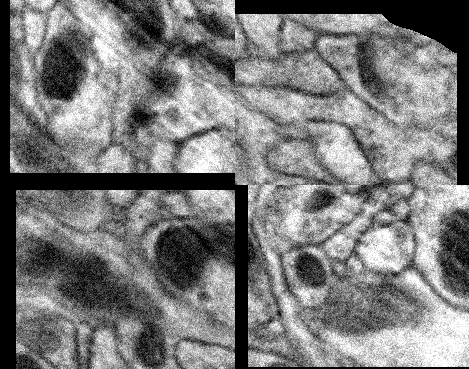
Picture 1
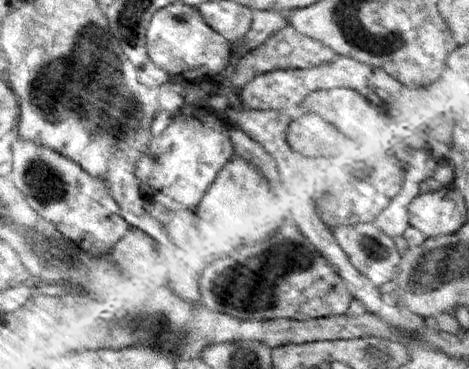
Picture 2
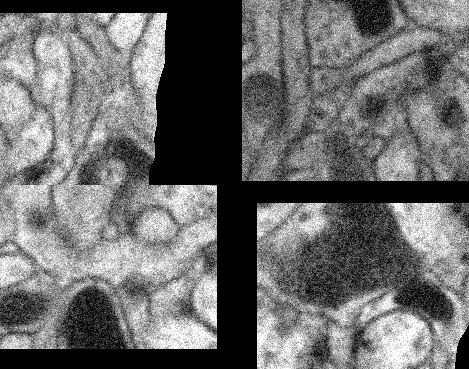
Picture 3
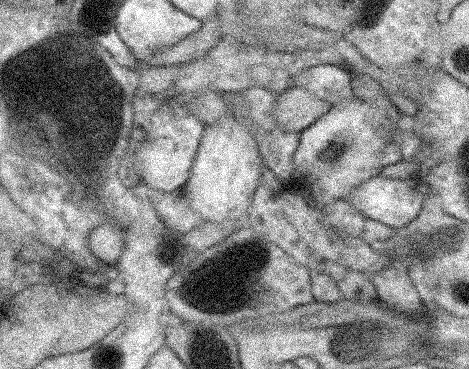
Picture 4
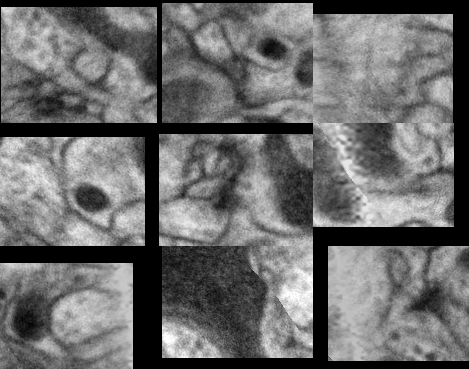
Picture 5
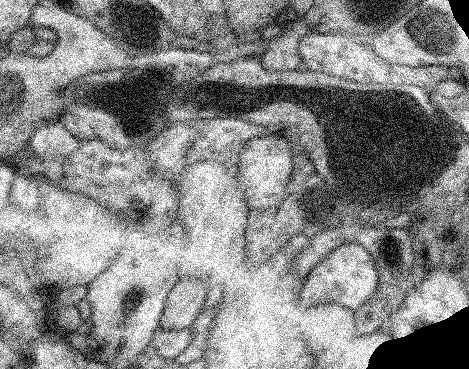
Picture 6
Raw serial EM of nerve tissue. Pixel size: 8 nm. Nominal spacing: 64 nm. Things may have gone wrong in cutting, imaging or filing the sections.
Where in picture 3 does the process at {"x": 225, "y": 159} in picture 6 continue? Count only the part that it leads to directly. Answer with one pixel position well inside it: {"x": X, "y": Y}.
{"x": 176, "y": 295}

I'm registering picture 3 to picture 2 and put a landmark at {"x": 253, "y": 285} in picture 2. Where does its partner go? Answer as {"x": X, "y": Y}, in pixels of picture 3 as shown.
{"x": 93, "y": 327}

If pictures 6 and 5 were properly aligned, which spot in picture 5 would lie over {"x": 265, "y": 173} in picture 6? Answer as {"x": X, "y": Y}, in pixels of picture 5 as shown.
{"x": 305, "y": 291}

